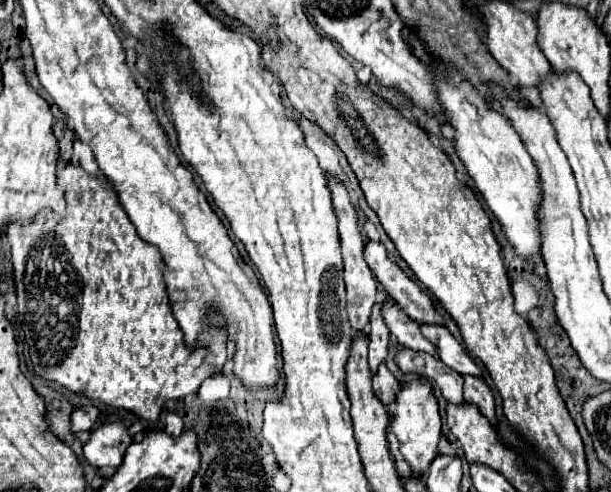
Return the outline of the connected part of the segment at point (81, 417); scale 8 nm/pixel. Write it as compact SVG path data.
M88 405L88 409L76 409L74 413L72 413L72 429L78 433L78 431L90 431L92 429L92 425L96 423L96 419L98 419L98 415L100 415L100 411L98 411L98 407L94 407L94 405Z

